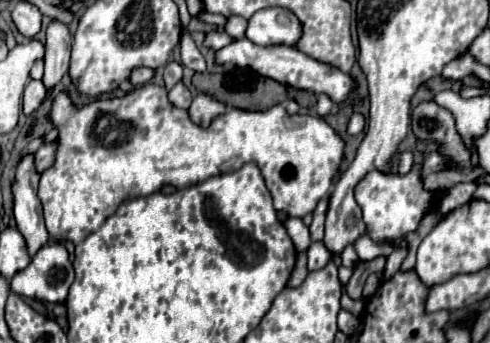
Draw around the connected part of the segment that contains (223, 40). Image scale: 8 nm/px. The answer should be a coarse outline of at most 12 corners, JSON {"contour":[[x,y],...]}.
{"contour":[[212,31],[204,45],[218,51],[236,41],[228,33]]}

